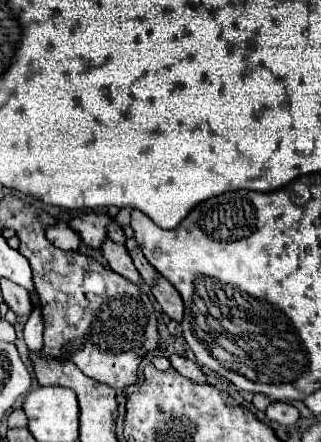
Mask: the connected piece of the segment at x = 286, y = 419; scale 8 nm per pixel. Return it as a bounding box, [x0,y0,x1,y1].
[265,401,299,425]

